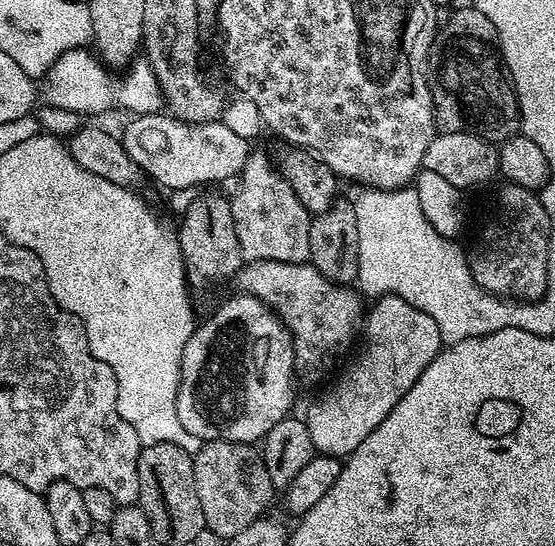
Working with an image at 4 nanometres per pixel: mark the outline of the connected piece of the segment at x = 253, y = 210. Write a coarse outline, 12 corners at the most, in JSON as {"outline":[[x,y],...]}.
{"outline":[[257,151],[230,198],[247,261],[306,262],[311,214]]}

